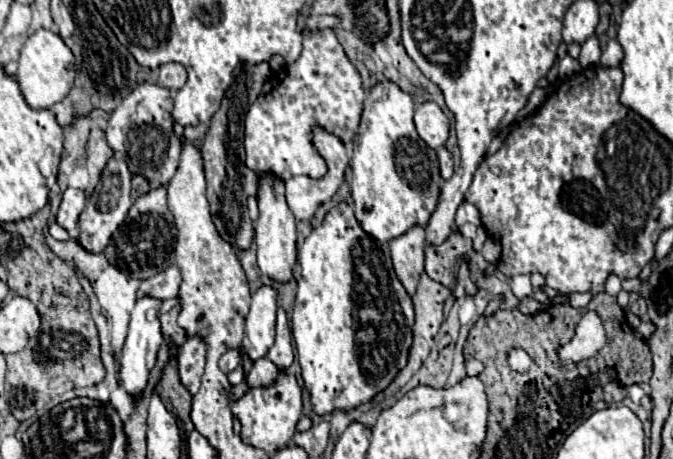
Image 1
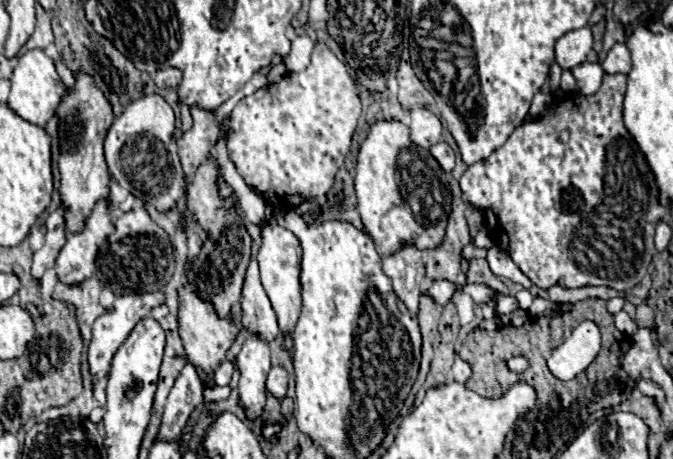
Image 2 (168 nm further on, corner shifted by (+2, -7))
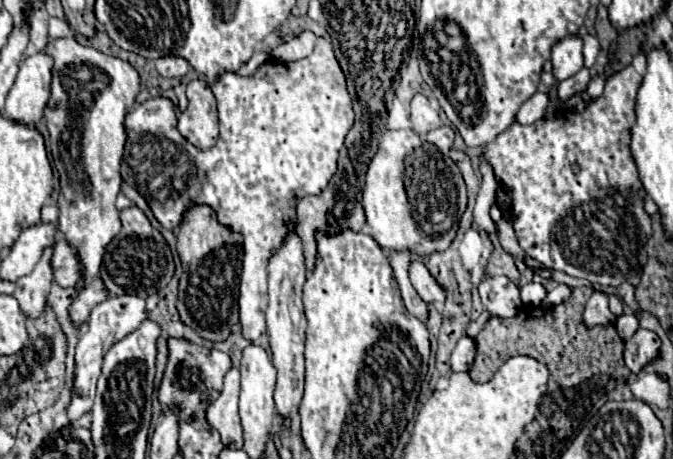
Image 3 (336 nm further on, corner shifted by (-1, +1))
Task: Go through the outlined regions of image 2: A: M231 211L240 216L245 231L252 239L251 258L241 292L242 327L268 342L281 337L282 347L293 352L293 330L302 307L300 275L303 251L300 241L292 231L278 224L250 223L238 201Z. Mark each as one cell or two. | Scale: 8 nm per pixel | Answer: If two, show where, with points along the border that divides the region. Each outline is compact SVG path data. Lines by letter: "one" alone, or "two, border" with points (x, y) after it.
A: two, border (262, 225), (260, 246), (256, 254), (258, 274), (271, 309), (275, 313), (280, 336)

